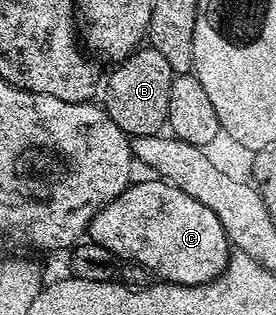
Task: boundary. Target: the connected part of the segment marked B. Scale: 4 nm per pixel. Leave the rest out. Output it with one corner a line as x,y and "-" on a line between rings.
139,48
112,69
109,83
105,86
105,102
103,101
103,108
111,120
115,120
122,132
133,138
158,133
169,121
171,84
175,77
171,64
167,64
158,50

